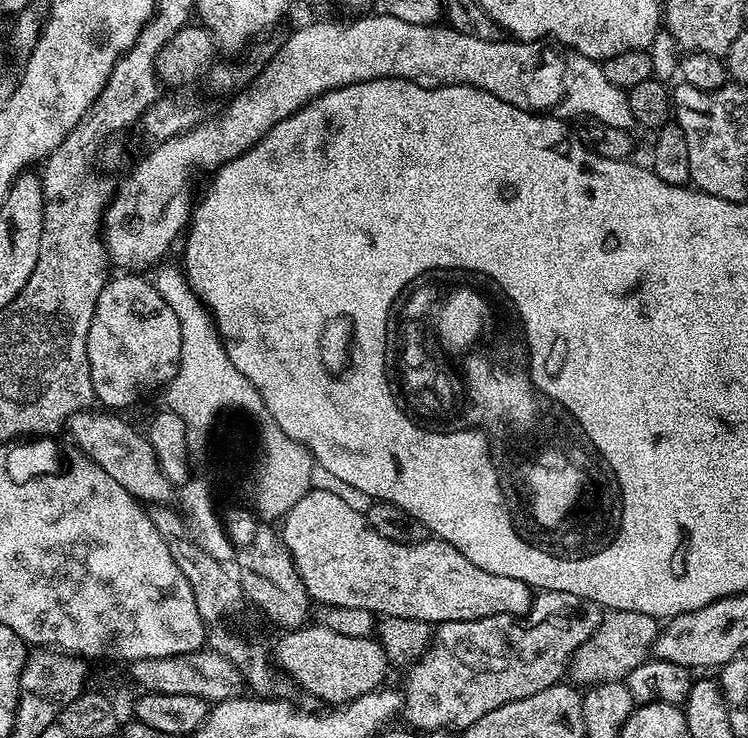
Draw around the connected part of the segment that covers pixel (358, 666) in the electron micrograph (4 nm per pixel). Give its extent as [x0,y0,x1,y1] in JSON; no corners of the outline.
[274,626,390,706]

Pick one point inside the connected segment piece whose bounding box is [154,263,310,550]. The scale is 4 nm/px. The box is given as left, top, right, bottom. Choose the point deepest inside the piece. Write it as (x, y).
(228, 431)

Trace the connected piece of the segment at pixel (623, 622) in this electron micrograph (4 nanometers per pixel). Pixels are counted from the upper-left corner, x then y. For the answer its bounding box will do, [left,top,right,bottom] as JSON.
[566,611,662,686]

